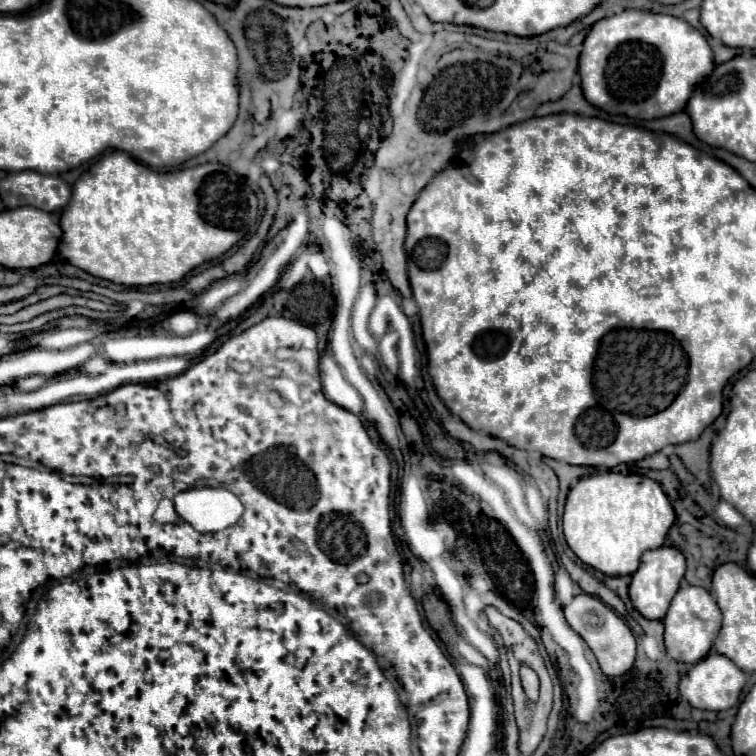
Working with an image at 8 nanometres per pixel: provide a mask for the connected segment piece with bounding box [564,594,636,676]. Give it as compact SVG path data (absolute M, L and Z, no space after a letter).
M580 594L568 606L564 606L564 616L568 624L586 640L606 676L620 676L632 668L636 658L636 640L624 619L610 606L590 594Z

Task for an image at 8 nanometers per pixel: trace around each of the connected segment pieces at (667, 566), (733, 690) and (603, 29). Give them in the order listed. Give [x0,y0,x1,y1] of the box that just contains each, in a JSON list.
[[630,546,686,620],[680,652,746,710],[578,10,714,120]]

